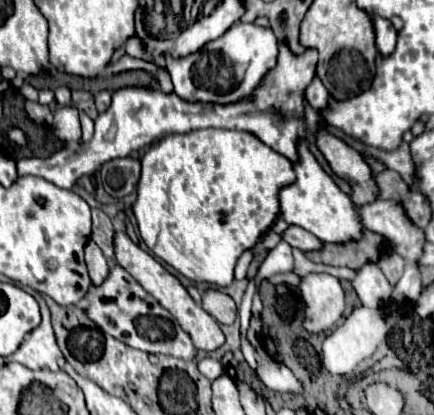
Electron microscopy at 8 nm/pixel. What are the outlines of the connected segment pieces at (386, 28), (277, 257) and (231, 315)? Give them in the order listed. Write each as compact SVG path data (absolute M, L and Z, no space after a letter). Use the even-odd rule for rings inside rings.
M372 14L372 26L374 26L378 54L382 54L382 58L388 58L390 54L394 54L396 48L396 30L390 24L390 20L376 14Z
M284 240L278 242L276 248L272 248L266 258L262 260L262 266L258 270L258 282L262 278L270 278L274 274L284 274L294 270L294 256L292 256L292 246Z
M208 288L204 294L202 294L202 308L214 316L220 324L232 324L236 320L236 302L220 292L220 290L214 290L214 288Z

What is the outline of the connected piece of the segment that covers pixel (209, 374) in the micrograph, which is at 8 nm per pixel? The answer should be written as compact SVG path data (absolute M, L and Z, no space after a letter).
M200 358L198 360L198 370L206 376L206 378L210 378L210 380L214 380L214 378L218 378L224 370L222 370L222 366L218 364L218 360L214 360L214 358Z

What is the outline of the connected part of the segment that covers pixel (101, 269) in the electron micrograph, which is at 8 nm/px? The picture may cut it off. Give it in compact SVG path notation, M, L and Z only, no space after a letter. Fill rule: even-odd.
M90 240L86 244L86 264L88 264L88 272L90 272L90 278L94 284L102 284L104 278L108 276L108 262L106 258L102 256L100 248Z

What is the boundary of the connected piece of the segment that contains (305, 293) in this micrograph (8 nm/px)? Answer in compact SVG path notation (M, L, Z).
M308 274L300 284L300 296L306 304L304 328L308 332L324 332L334 328L342 318L344 290L336 276Z

